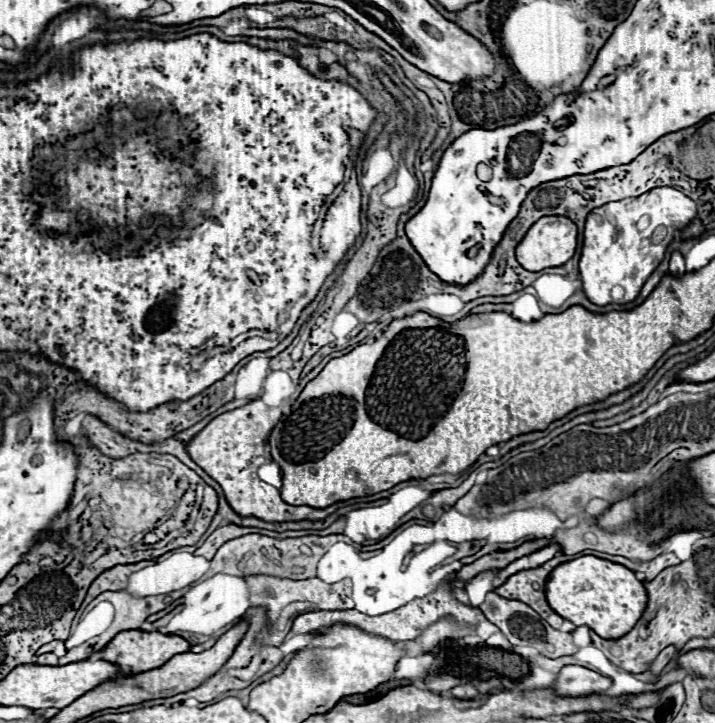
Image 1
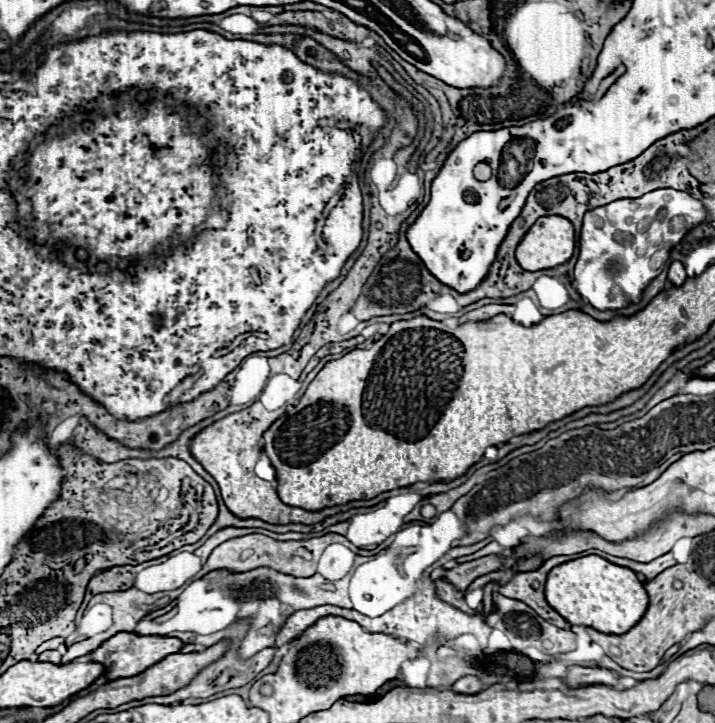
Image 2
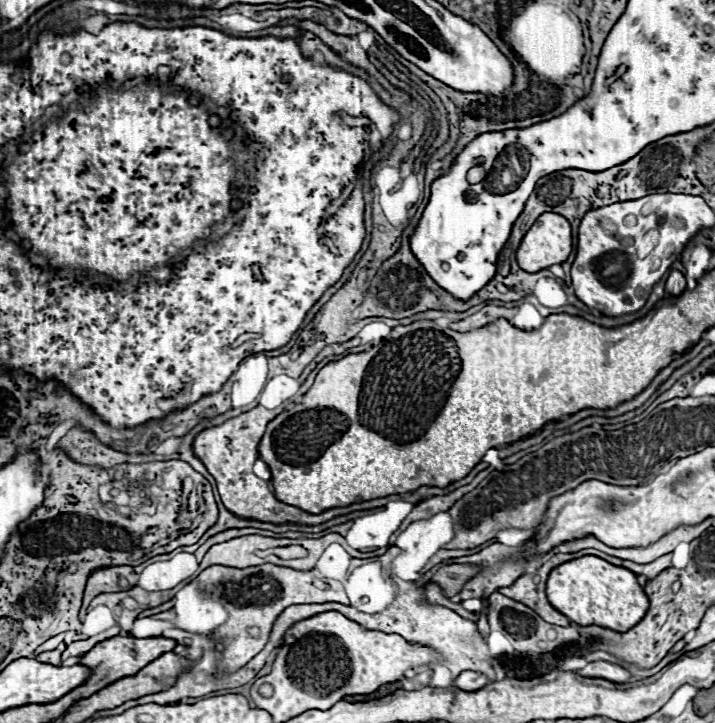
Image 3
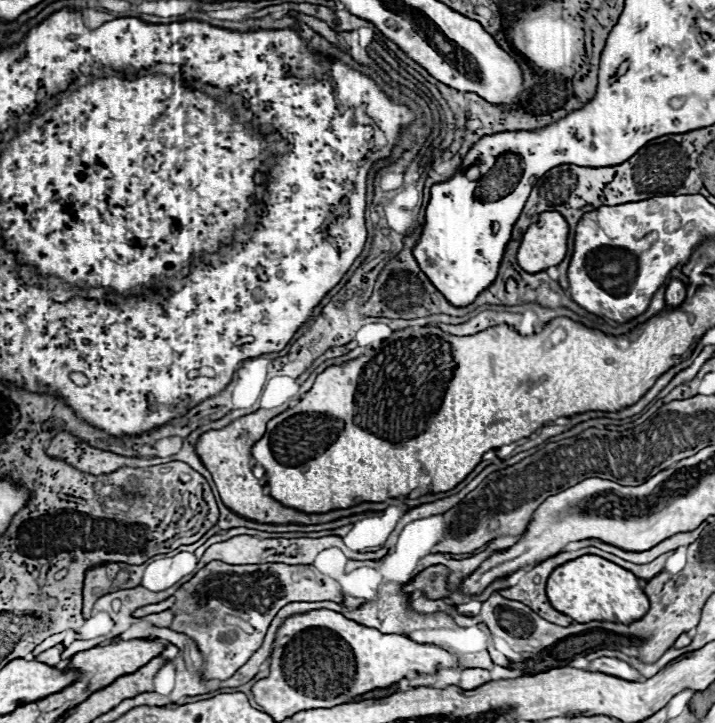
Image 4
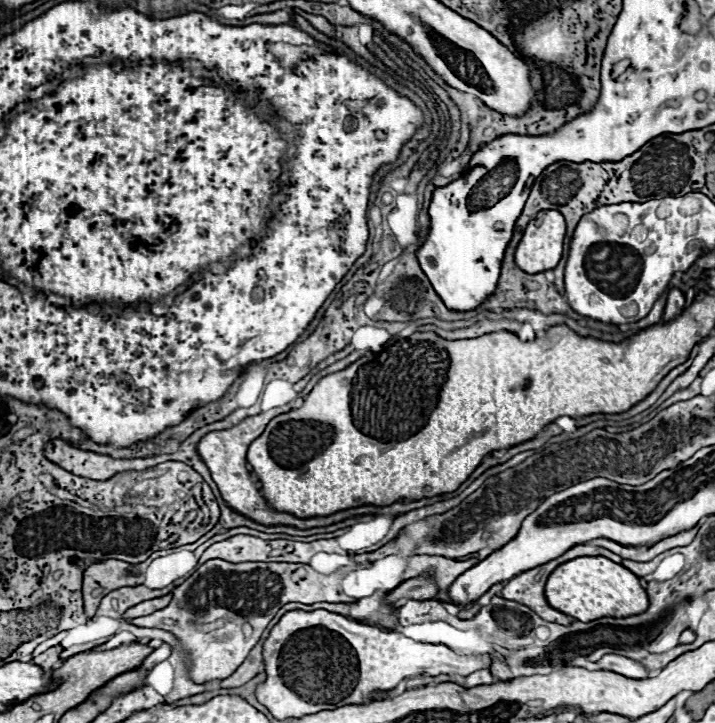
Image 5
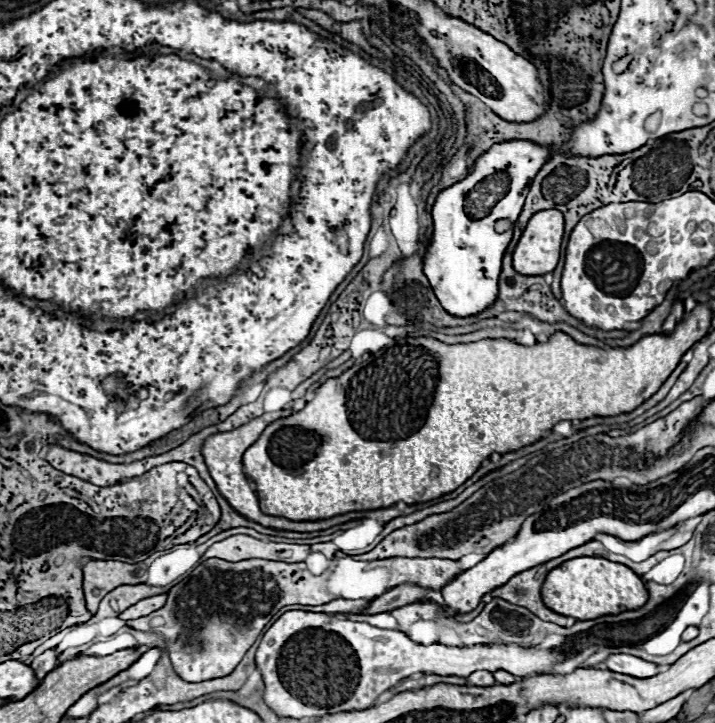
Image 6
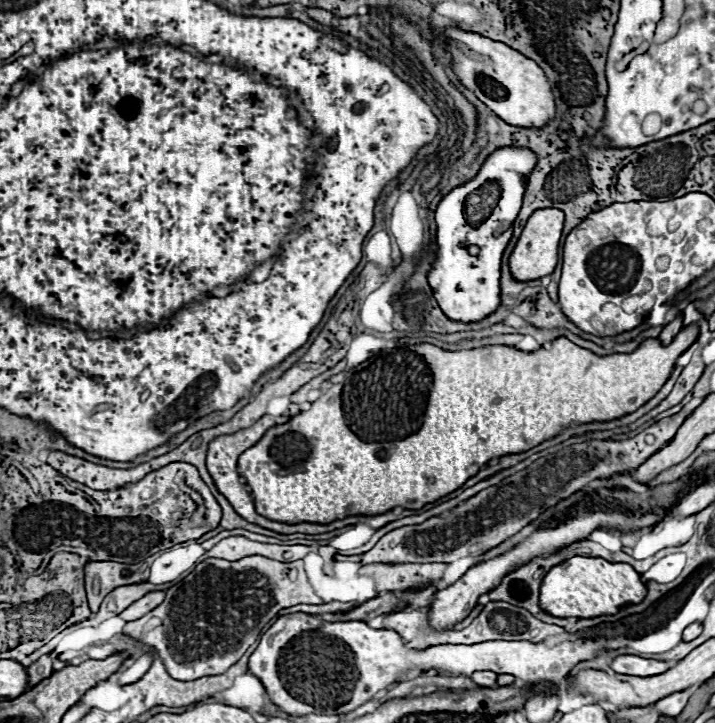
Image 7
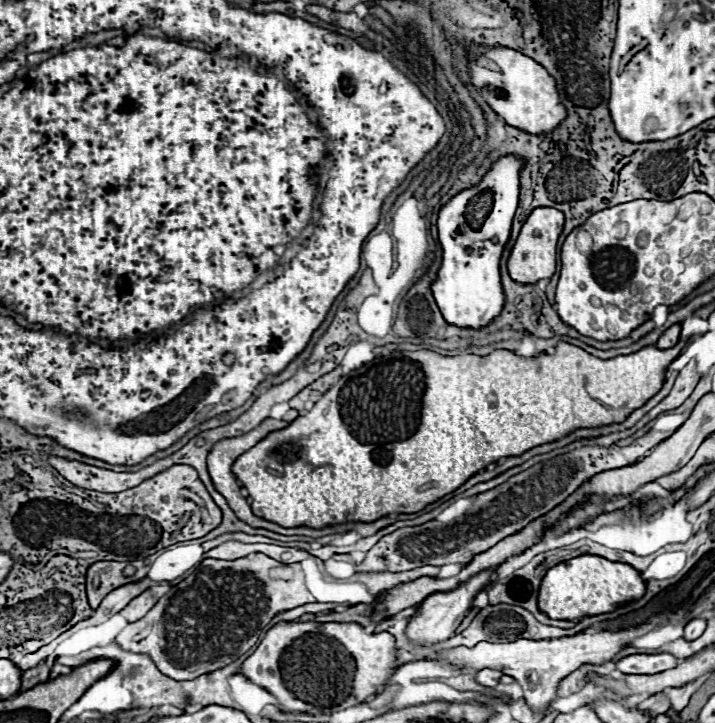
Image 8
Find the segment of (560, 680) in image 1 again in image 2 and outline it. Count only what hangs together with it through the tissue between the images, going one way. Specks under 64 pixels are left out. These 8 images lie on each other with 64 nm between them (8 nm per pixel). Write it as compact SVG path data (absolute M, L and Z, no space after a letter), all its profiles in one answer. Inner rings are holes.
M572 666L566 676L562 678L570 688L578 688L578 684L606 684L614 686L618 680L618 674L604 668L586 668L586 666Z

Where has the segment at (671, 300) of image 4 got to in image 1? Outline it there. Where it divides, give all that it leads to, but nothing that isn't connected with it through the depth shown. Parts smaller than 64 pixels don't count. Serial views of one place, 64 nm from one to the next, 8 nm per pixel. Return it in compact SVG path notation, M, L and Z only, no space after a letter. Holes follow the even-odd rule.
M672 252L672 258L670 258L670 274L674 274L674 276L686 274L682 252Z

